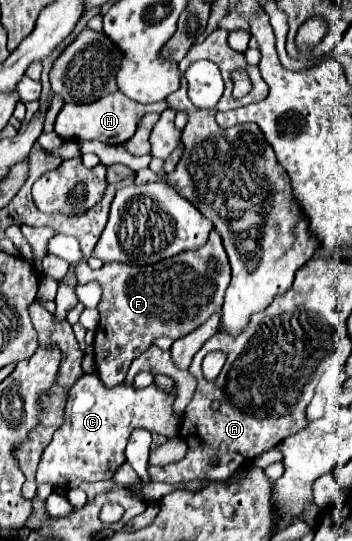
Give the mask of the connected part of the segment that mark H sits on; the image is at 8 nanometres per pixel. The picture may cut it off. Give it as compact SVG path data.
M116 90L90 104L64 104L56 118L54 132L64 140L98 140L98 142L116 146L116 144L124 144L136 134L138 122L144 114L148 112L160 114L164 108L168 108L166 100L160 100L154 104L138 104L136 100L130 100L120 90Z

